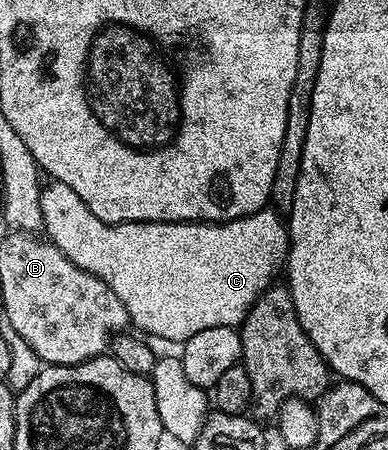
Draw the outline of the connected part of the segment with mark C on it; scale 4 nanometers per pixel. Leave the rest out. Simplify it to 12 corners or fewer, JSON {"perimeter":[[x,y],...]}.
{"perimeter":[[54,180],[43,228],[130,325],[242,327],[287,260],[276,211],[106,222]]}

